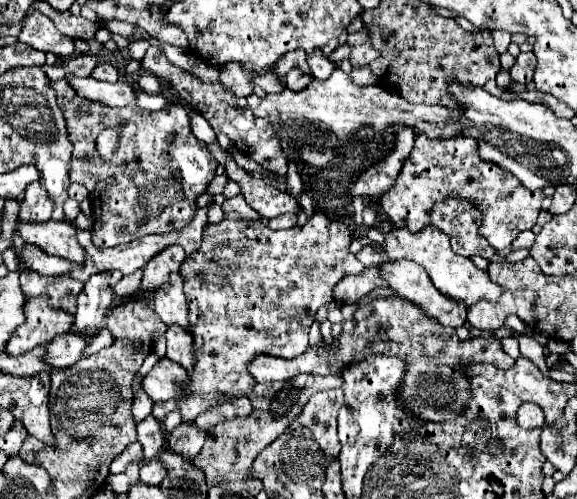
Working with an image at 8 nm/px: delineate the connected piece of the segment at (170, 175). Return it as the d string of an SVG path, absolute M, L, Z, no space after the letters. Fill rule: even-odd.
M66 80L50 82L56 90L56 98L60 104L60 110L64 110L64 118L68 122L68 138L72 140L72 160L70 160L70 182L84 184L90 202L92 202L92 218L94 218L94 232L92 242L98 248L112 248L120 246L132 240L138 240L146 234L164 234L166 230L180 230L186 224L186 218L192 214L192 208L196 206L196 198L206 192L208 180L214 178L214 170L218 162L214 156L204 148L200 140L192 136L190 124L188 124L188 108L182 108L184 104L172 102L162 110L140 110L136 106L132 108L110 108L100 102L82 100L76 96L76 92L70 88ZM116 128L120 132L118 148L114 152L112 160L102 160L96 150L96 136L106 130Z

